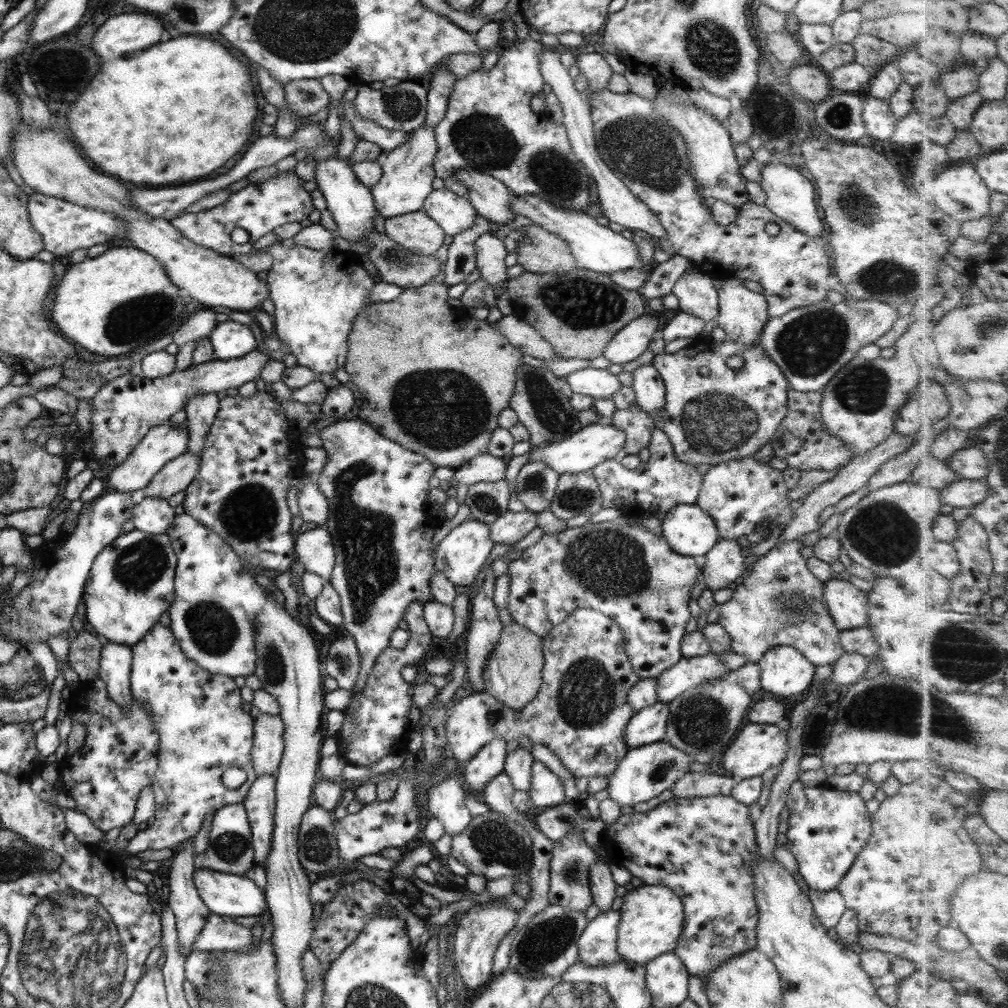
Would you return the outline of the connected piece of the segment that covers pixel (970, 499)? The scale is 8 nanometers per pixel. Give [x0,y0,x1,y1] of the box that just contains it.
[941,478,991,511]

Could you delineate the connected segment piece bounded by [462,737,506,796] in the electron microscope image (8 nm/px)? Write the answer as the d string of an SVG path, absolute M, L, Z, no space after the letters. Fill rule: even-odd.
M499 737L484 744L463 768L462 784L467 790L465 792L473 796L481 794L487 782L503 772L505 757L505 742Z

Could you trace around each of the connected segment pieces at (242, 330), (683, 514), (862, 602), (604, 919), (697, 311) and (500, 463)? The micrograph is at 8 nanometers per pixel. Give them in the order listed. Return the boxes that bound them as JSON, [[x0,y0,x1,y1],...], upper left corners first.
[[208,318,256,360],[659,504,717,558],[822,579,868,631],[576,912,619,967],[670,270,718,322],[452,453,506,487]]

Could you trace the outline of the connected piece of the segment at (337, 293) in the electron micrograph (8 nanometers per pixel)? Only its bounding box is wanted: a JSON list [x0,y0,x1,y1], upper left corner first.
[255,241,372,376]

